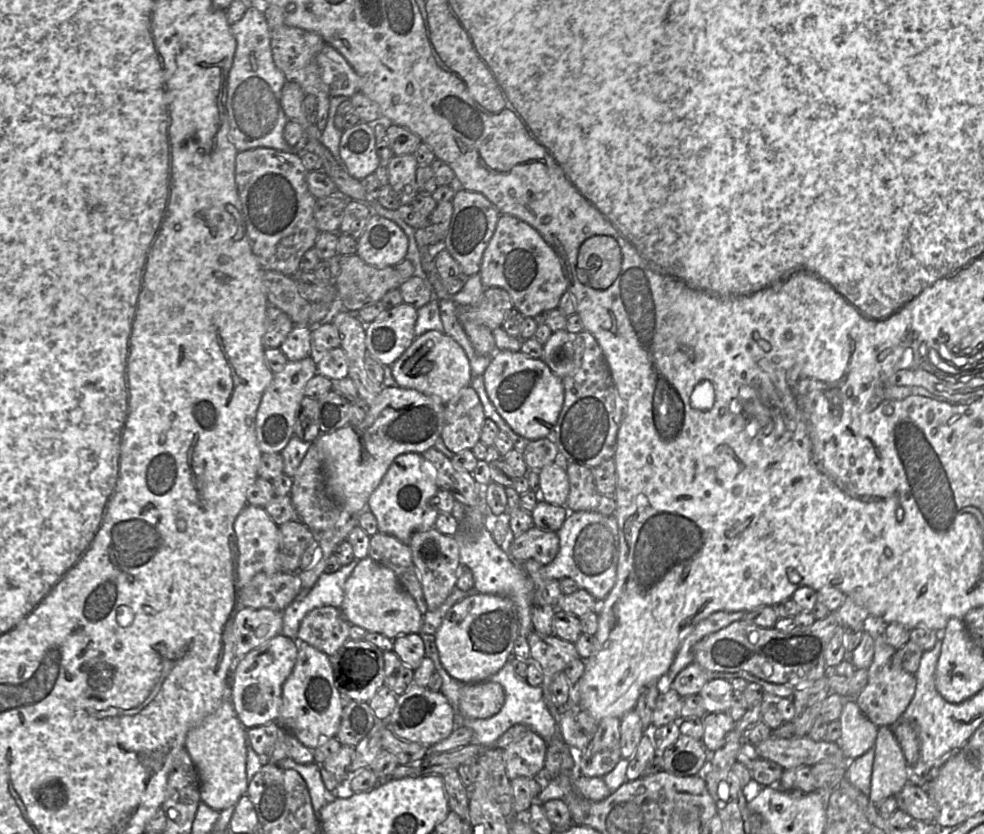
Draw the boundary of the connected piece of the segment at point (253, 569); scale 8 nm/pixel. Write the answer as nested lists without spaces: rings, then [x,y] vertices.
[[[247,504],[234,521],[237,540],[238,562],[236,577],[237,591],[247,585],[258,573],[275,574],[280,571],[278,548],[279,526],[271,519],[265,508]]]

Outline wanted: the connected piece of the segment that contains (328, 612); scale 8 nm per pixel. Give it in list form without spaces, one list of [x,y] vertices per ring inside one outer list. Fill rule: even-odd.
[[[322,606],[304,616],[296,641],[331,657],[349,639],[349,630],[350,624],[339,608]]]

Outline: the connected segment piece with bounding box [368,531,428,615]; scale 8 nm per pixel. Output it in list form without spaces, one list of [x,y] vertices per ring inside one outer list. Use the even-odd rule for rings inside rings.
[[[378,531],[370,537],[368,557],[395,573],[401,585],[414,599],[422,615],[428,611],[408,544]]]

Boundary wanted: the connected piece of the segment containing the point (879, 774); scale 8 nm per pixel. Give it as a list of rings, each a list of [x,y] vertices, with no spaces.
[[[878,727],[873,748],[874,763],[868,797],[878,806],[886,798],[901,791],[908,782],[910,768],[892,727]]]

